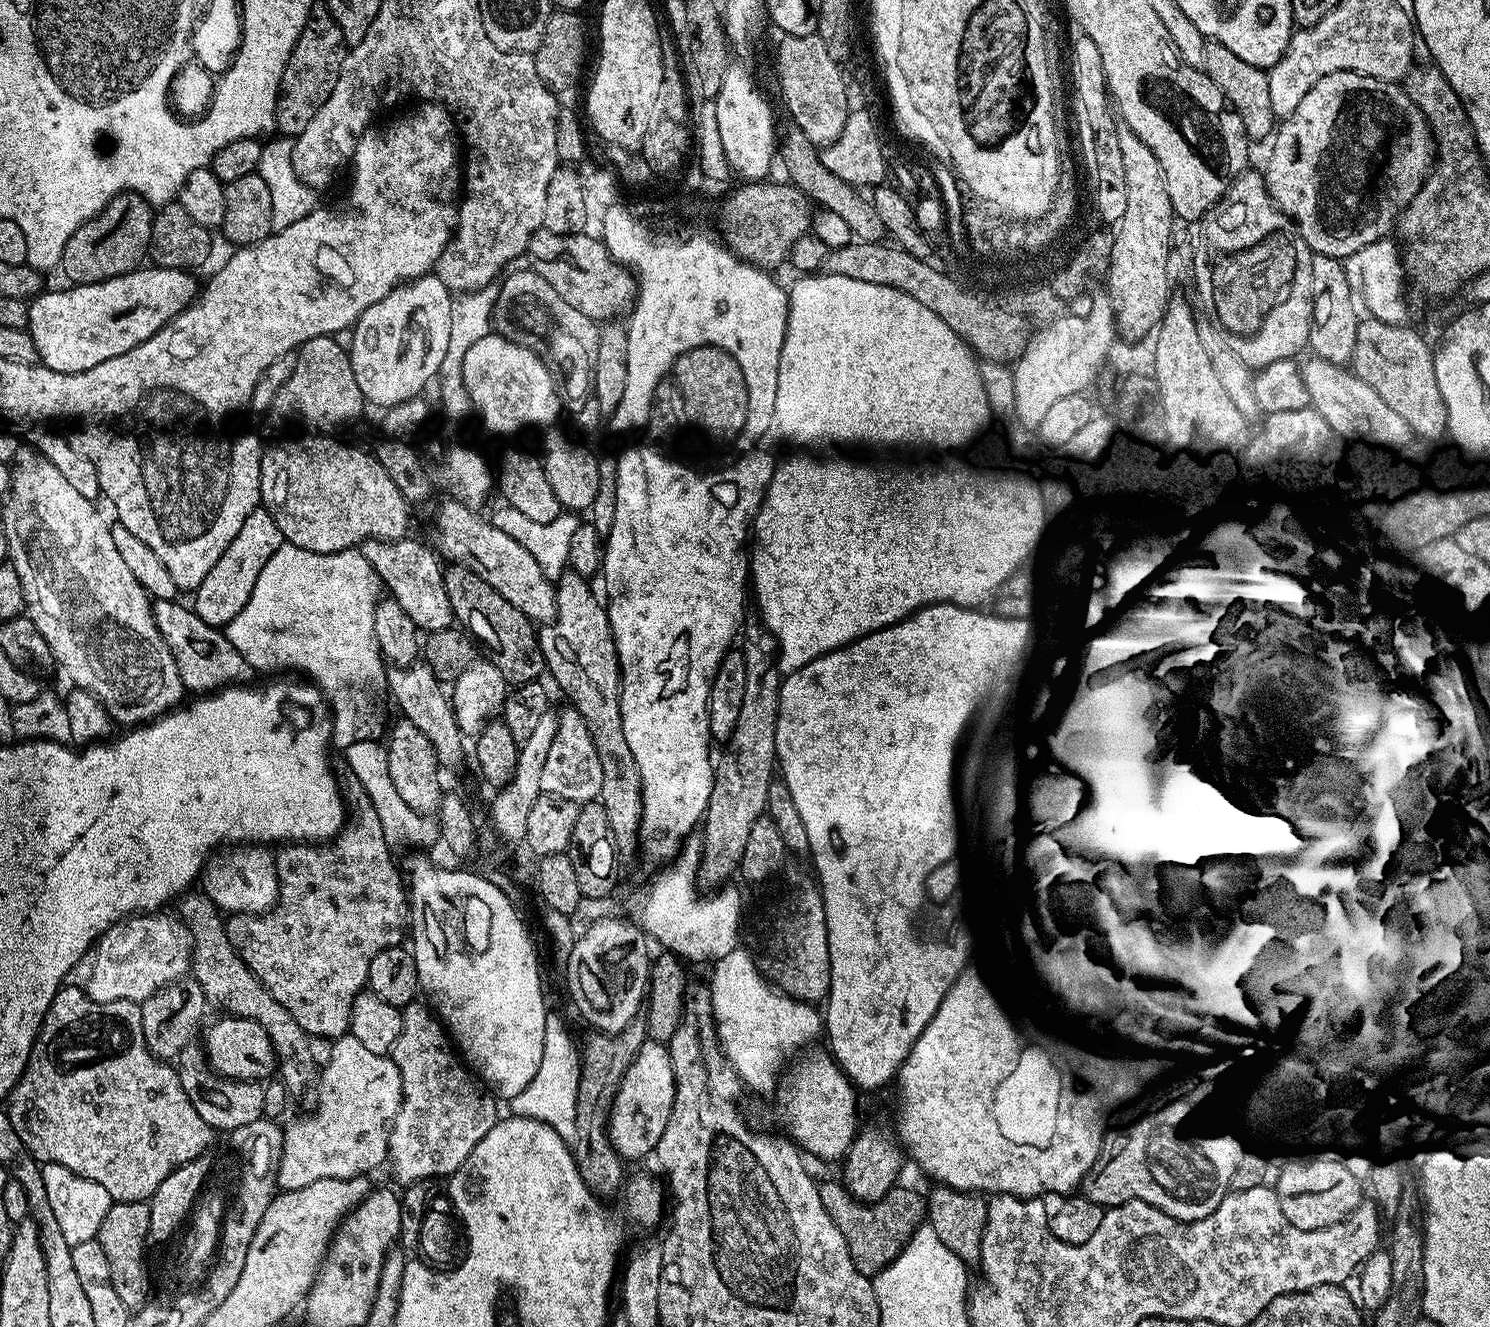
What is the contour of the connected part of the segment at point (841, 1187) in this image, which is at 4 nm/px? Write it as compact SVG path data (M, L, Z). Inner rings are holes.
M828 1180L825 1184L819 1185L822 1206L830 1214L830 1218L842 1230L846 1238L846 1246L850 1250L850 1258L863 1276L875 1277L876 1273L891 1261L894 1255L894 1248L888 1245L888 1240L896 1236L896 1224L884 1217L884 1212L892 1212L895 1208L916 1208L921 1207L922 1200L915 1196L908 1188L894 1186L883 1200L872 1203L861 1202L853 1198L843 1183Z

